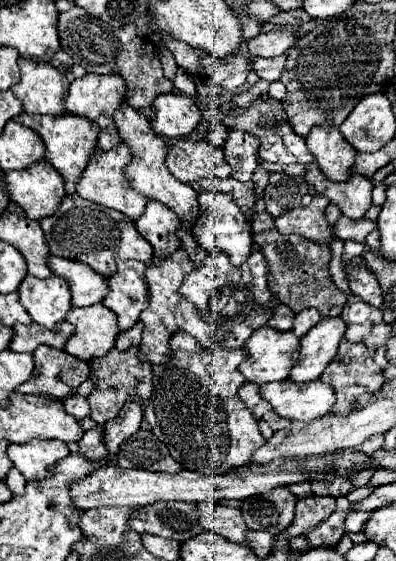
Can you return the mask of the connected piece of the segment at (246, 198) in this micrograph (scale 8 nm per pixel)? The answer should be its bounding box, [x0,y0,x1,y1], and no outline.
[190,178,256,210]

